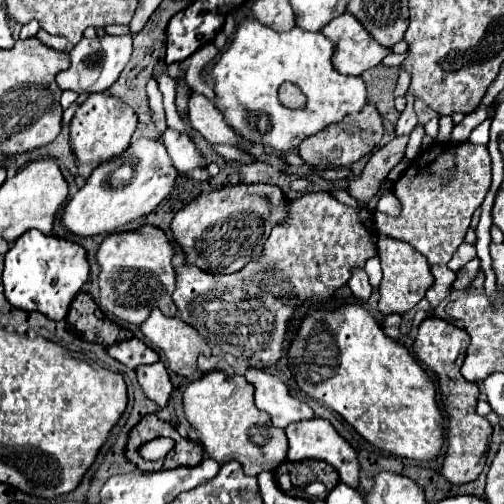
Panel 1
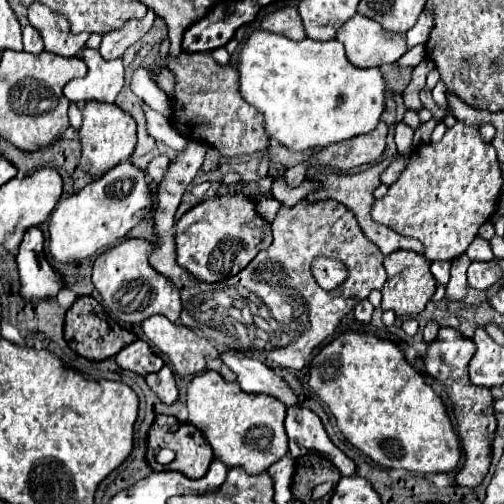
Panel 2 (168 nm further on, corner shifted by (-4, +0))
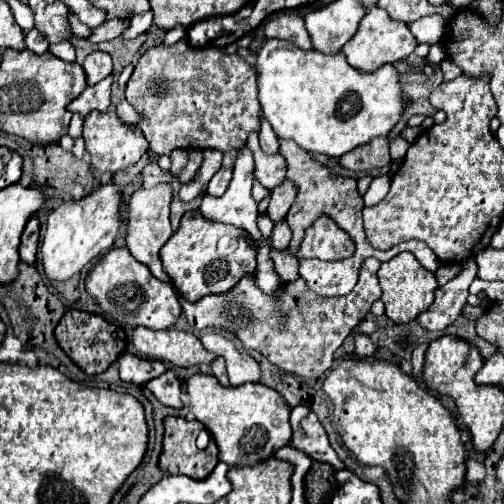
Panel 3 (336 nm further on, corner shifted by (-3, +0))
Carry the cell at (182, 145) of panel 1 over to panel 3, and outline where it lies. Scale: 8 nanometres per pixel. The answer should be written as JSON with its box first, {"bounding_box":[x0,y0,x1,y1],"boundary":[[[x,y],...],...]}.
{"bounding_box":[117,101,141,125],"boundary":[[[123,101],[121,105],[117,105],[117,115],[127,125],[137,125],[137,121],[141,121],[141,113],[137,113],[137,109],[129,105],[129,101]]]}

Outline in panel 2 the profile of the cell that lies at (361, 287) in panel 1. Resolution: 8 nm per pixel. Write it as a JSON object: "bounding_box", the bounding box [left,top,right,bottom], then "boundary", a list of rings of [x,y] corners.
{"bounding_box":[354,299,374,323],"boundary":[[[366,299],[366,301],[358,301],[358,305],[356,305],[356,309],[354,309],[356,321],[360,321],[360,323],[370,323],[372,311],[374,311],[374,307],[370,305],[368,299]]]}

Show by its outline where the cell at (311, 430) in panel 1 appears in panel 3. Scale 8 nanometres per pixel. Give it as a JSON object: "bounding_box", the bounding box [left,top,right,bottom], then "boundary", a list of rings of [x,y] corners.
{"bounding_box":[289,405,345,469],"boundary":[[[305,405],[293,407],[291,427],[293,427],[293,437],[289,445],[293,445],[293,449],[307,453],[315,461],[325,461],[335,469],[345,467],[337,457],[337,453],[333,451],[333,447],[329,445],[323,425],[319,423],[317,415],[309,407]]]}

